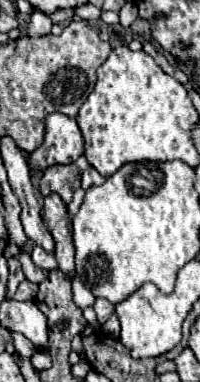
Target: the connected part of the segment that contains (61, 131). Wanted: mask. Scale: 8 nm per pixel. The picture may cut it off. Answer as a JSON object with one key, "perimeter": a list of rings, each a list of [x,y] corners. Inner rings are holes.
{"perimeter":[[[50,113],[44,123],[44,143],[30,153],[28,165],[34,171],[46,171],[52,165],[74,163],[84,153],[84,139],[76,119],[64,113]]]}

